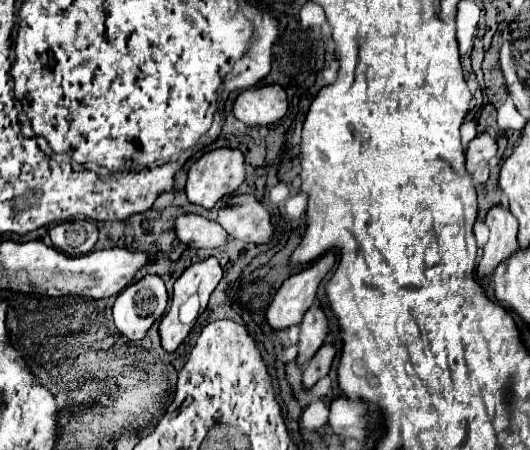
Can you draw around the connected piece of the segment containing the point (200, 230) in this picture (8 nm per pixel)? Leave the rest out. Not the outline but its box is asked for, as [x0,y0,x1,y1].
[175,214,225,248]

